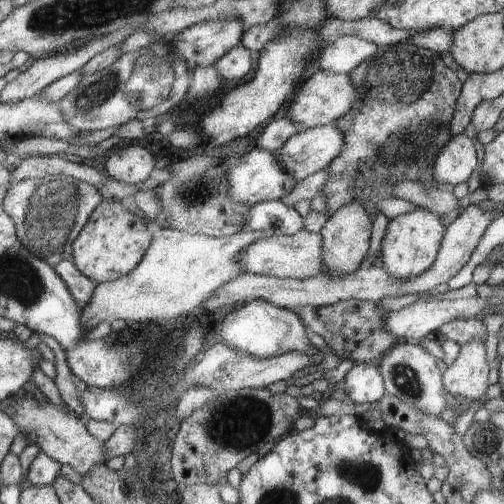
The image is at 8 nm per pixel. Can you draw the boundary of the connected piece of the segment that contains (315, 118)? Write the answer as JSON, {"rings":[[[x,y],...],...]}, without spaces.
{"rings":[[[320,69],[296,90],[295,97],[288,108],[287,117],[299,131],[334,123],[354,109],[354,104],[358,100],[356,88],[358,87],[354,86],[350,76]]]}

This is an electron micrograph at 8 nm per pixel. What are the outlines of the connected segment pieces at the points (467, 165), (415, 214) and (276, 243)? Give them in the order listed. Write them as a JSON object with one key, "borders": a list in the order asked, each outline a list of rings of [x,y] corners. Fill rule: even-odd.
{"borders":[[[[460,133],[450,137],[433,162],[435,179],[438,185],[446,188],[466,183],[470,174],[476,170],[475,139]]],[[[417,208],[411,213],[389,220],[386,234],[381,242],[379,264],[393,278],[406,280],[421,275],[438,258],[447,227],[442,224],[443,216],[426,209]]],[[[302,229],[293,235],[262,237],[254,241],[239,258],[244,273],[271,276],[277,279],[305,279],[324,272],[323,236]]]]}

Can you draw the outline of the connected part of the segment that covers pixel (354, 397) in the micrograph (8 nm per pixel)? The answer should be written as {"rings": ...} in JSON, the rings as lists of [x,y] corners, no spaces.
{"rings":[[[354,362],[339,385],[344,388],[349,401],[357,405],[382,399],[385,382],[376,364]]]}

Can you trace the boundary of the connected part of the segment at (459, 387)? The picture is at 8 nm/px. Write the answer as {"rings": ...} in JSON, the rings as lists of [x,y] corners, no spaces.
{"rings":[[[471,340],[460,347],[454,363],[443,370],[442,382],[445,390],[453,396],[460,394],[476,402],[488,390],[490,368],[483,340]]]}

